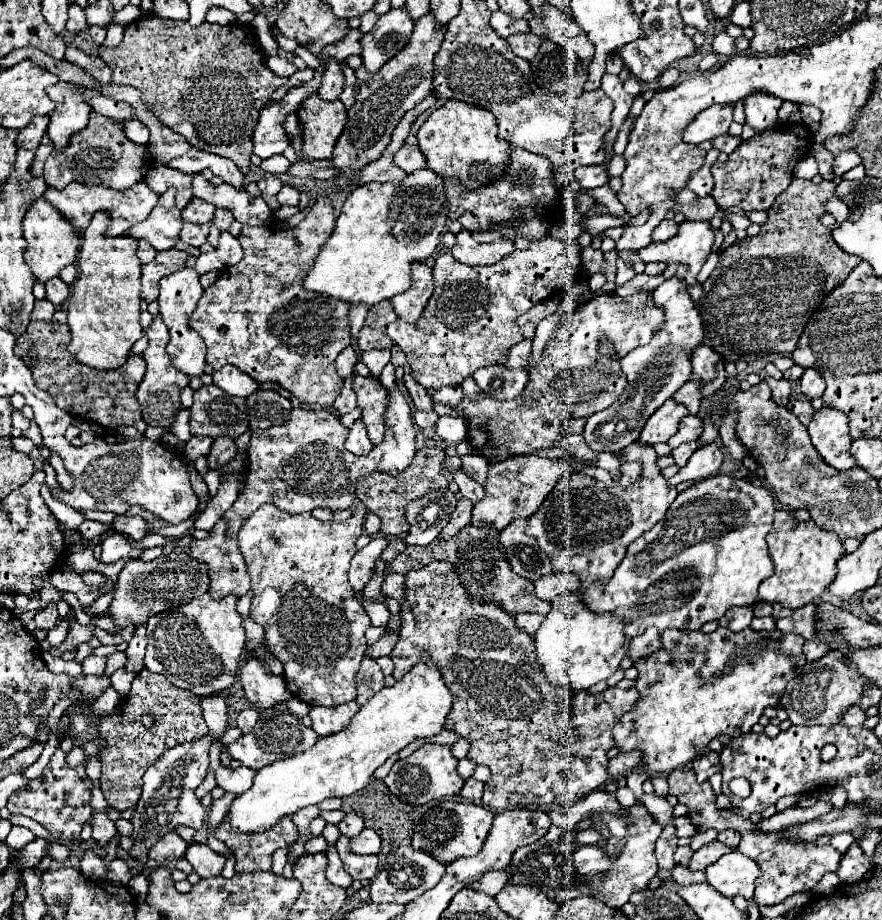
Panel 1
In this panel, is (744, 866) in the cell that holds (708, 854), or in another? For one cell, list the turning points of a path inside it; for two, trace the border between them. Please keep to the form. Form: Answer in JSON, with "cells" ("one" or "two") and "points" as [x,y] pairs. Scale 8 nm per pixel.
{"cells":"two","points":[[705,871],[705,868],[708,868],[711,864],[717,862],[717,860],[720,860],[721,856],[724,856],[725,854],[732,852],[734,849]]}

